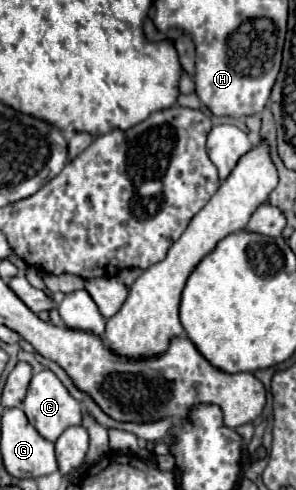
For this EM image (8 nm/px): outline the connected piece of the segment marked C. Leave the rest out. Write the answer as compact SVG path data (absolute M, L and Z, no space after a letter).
M43 369L41 373L35 373L31 383L29 383L29 391L27 397L23 401L23 411L29 419L29 423L51 443L57 441L57 437L73 425L81 423L81 405L69 395L69 391L65 389L65 385L57 379L57 375L49 369Z

